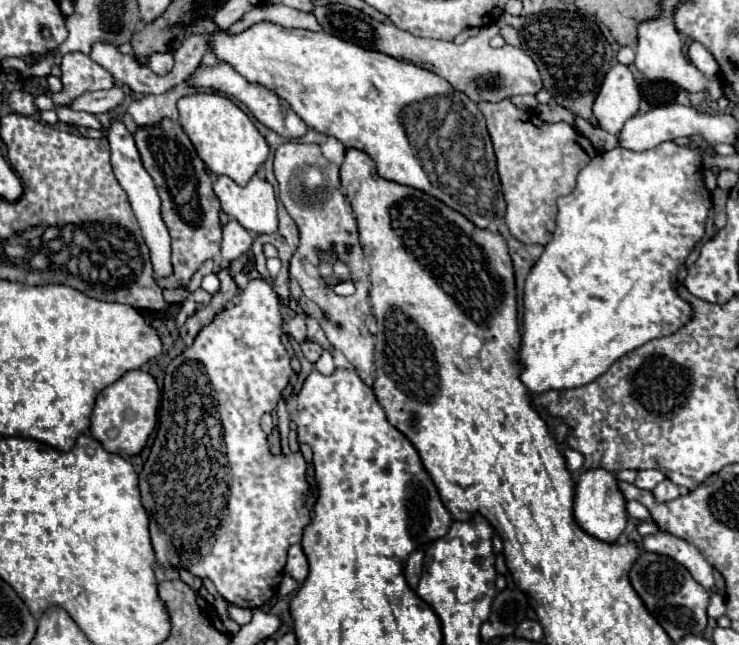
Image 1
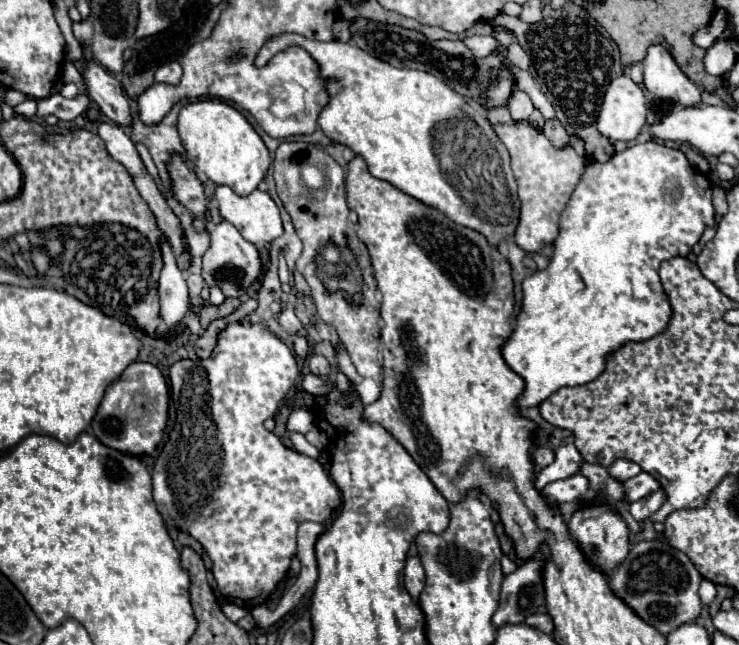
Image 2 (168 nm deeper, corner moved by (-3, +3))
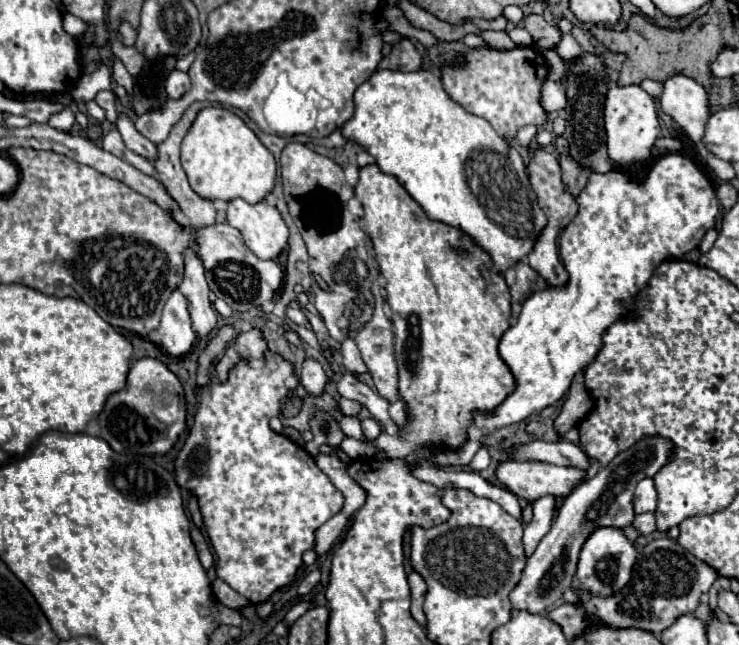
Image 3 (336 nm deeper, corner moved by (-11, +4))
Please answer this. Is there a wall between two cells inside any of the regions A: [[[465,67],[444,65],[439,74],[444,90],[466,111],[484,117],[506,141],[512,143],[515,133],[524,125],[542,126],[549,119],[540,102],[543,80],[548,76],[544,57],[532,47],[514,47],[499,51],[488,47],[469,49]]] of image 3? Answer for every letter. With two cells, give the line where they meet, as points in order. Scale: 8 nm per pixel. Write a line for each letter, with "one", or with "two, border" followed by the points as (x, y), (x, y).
A: one

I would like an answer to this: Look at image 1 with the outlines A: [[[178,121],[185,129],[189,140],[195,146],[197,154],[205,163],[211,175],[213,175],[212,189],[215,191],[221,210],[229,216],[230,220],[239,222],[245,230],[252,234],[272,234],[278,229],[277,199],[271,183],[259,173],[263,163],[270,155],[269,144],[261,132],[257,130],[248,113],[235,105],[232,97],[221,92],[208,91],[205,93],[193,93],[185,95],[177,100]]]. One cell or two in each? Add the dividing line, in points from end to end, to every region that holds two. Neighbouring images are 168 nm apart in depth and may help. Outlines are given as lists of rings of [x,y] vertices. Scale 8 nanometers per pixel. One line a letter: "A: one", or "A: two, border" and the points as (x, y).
A: two, border (258, 173), (244, 185), (238, 184), (224, 174), (213, 177)

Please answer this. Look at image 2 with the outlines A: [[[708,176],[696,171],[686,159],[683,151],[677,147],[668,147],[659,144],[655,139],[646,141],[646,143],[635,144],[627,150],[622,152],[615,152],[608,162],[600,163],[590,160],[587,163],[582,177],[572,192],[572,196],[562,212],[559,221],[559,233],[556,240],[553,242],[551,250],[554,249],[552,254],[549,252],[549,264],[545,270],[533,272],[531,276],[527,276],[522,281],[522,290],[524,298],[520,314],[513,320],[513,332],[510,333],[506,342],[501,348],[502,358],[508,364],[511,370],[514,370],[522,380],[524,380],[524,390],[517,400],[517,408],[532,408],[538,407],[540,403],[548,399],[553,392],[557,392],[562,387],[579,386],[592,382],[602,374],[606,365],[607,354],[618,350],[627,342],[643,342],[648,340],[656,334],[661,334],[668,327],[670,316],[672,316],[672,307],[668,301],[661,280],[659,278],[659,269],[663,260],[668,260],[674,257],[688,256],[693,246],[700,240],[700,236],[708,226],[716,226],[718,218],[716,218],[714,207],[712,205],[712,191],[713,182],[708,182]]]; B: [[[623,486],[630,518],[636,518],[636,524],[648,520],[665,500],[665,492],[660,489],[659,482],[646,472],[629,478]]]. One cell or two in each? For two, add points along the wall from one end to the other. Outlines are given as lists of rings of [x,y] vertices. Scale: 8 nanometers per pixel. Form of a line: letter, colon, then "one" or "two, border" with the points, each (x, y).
A: one
B: two, border (659, 489), (643, 497), (628, 504)

